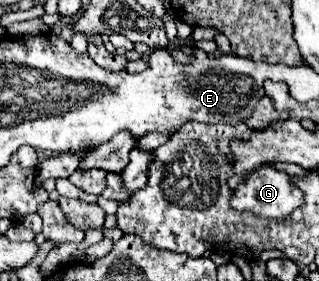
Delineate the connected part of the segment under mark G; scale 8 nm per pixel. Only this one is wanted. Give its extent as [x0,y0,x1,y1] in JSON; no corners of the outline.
[232,166,302,220]

